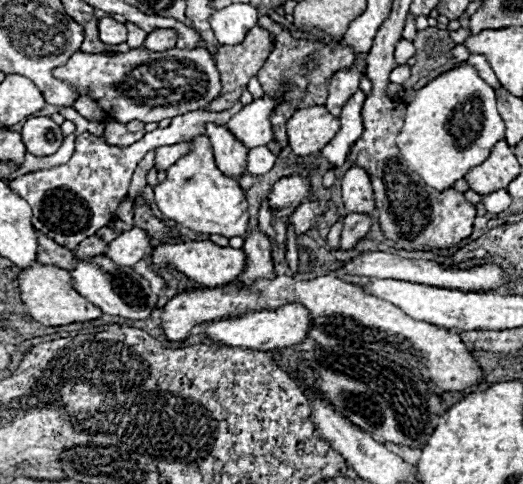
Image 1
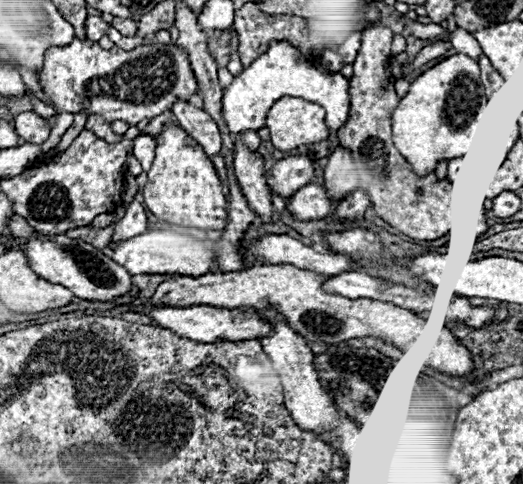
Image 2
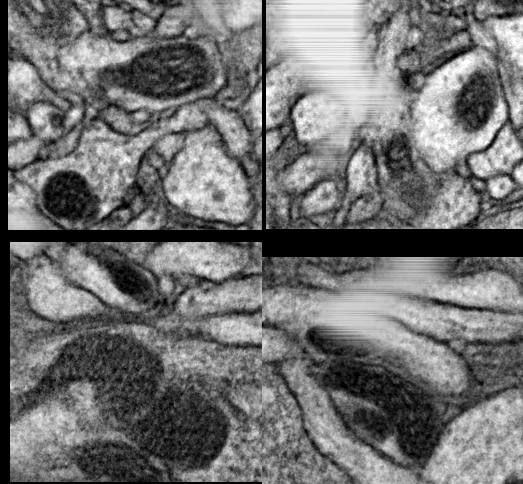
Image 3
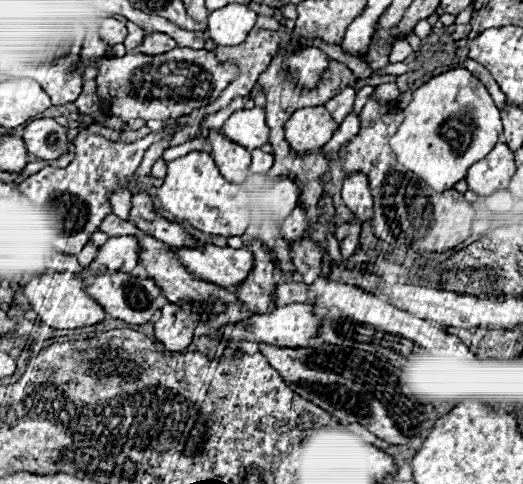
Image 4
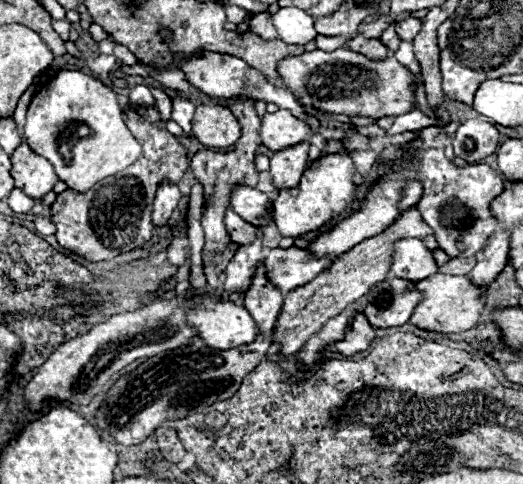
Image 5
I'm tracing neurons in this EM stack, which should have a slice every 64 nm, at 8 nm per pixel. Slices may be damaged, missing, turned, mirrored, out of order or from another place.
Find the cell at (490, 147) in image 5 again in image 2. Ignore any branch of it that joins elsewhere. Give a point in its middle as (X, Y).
(34, 130)

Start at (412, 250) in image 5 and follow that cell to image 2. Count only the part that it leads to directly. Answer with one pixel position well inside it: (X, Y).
(135, 222)

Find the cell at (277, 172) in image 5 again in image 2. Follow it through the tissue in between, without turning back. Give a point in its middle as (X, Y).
(197, 123)

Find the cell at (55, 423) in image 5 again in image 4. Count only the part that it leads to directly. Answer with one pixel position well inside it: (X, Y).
(475, 455)

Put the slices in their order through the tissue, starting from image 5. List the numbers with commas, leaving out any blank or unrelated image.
5, 4, 1, 3, 2

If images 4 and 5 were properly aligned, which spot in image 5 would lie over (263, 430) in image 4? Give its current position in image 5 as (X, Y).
(259, 430)

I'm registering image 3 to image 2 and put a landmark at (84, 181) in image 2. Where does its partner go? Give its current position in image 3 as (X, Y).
(100, 172)

